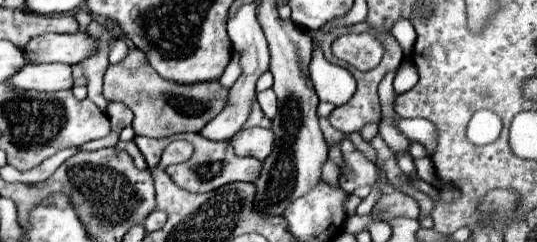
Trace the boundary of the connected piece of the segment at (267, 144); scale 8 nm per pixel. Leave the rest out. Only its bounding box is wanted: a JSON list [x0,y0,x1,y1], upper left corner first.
[232,127,274,161]

